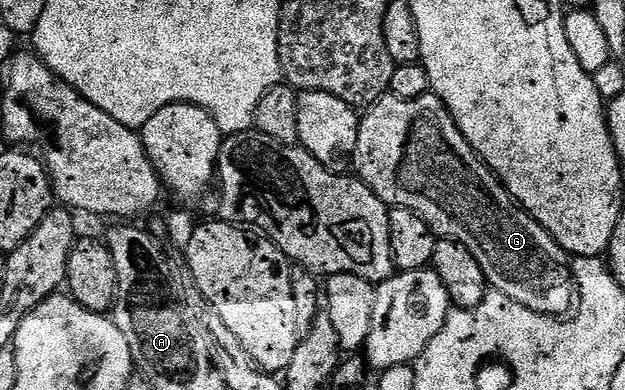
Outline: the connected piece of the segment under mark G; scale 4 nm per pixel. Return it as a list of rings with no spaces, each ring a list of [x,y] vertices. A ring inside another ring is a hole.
[[[390,95],[380,97],[374,105],[370,106],[362,114],[359,122],[359,134],[357,135],[357,147],[355,148],[353,165],[354,168],[359,168],[357,170],[359,180],[365,182],[388,207],[412,209],[414,213],[421,215],[421,219],[425,219],[425,223],[429,223],[429,227],[434,231],[436,238],[460,241],[471,252],[473,259],[477,259],[488,286],[494,292],[501,295],[509,295],[509,299],[521,303],[521,307],[529,307],[533,311],[544,313],[550,317],[563,317],[572,312],[573,306],[577,301],[577,294],[575,292],[575,274],[568,253],[560,247],[557,239],[553,239],[553,235],[549,235],[549,231],[545,231],[545,227],[541,227],[541,223],[537,223],[537,219],[533,219],[527,214],[527,210],[500,183],[498,177],[495,176],[495,172],[475,154],[473,147],[465,139],[465,135],[461,135],[457,123],[451,118],[451,113],[443,106],[443,100],[439,97],[434,95],[418,97],[417,99],[401,99],[400,97]]]

